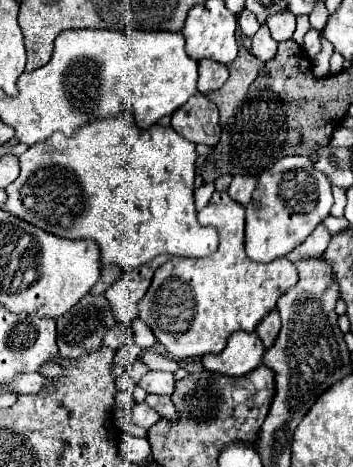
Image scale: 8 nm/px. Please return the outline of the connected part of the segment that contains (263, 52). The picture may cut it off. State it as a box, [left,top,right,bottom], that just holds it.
[251,26,277,62]

